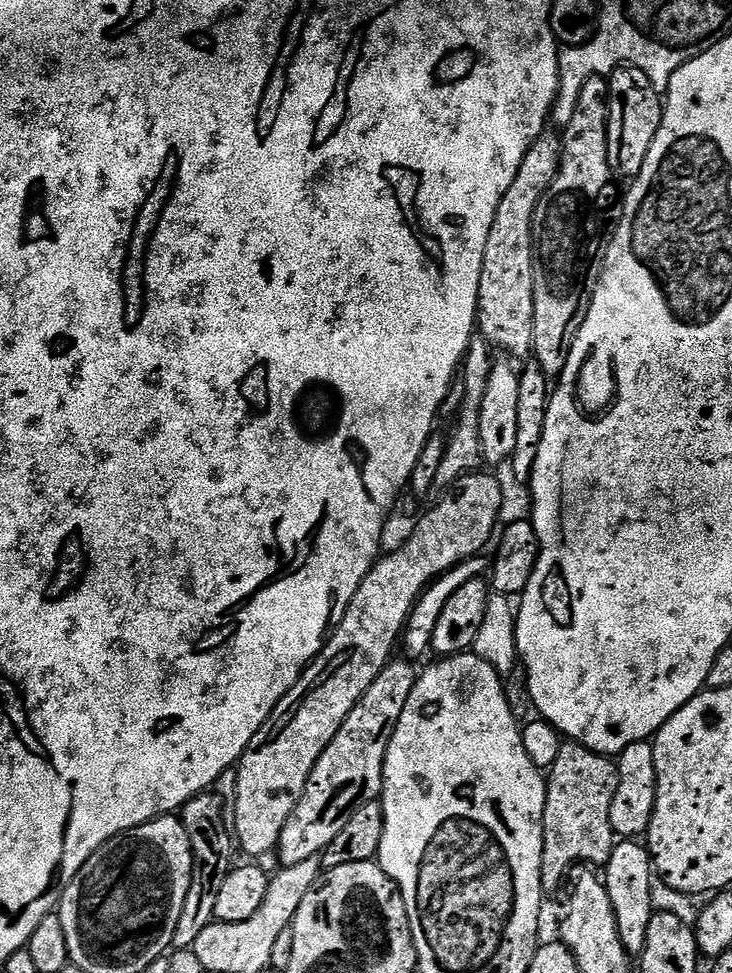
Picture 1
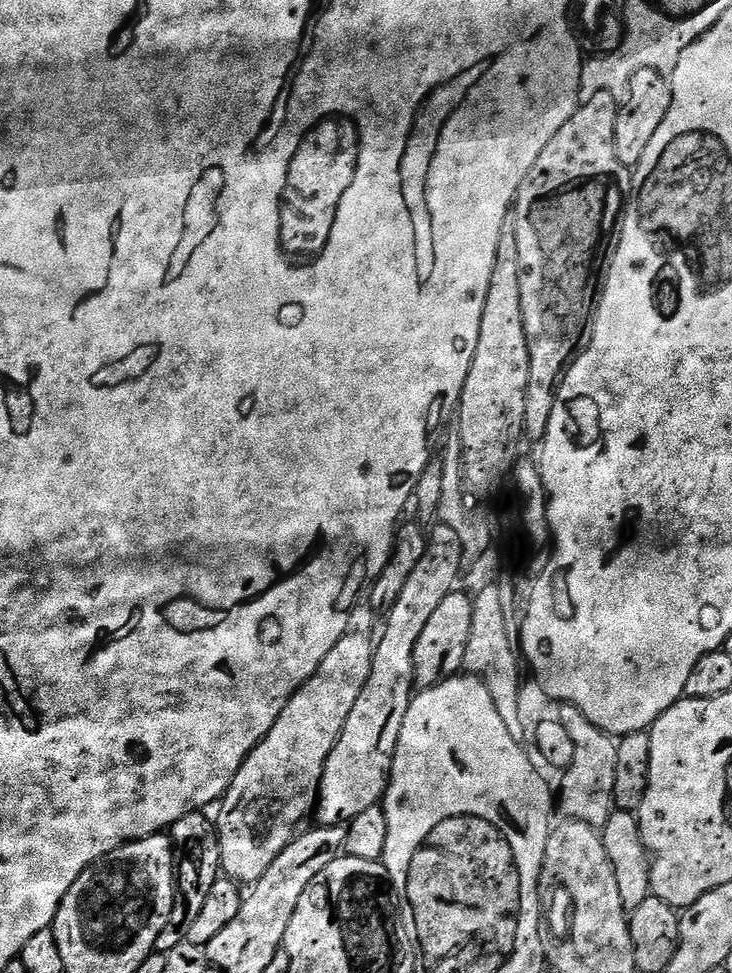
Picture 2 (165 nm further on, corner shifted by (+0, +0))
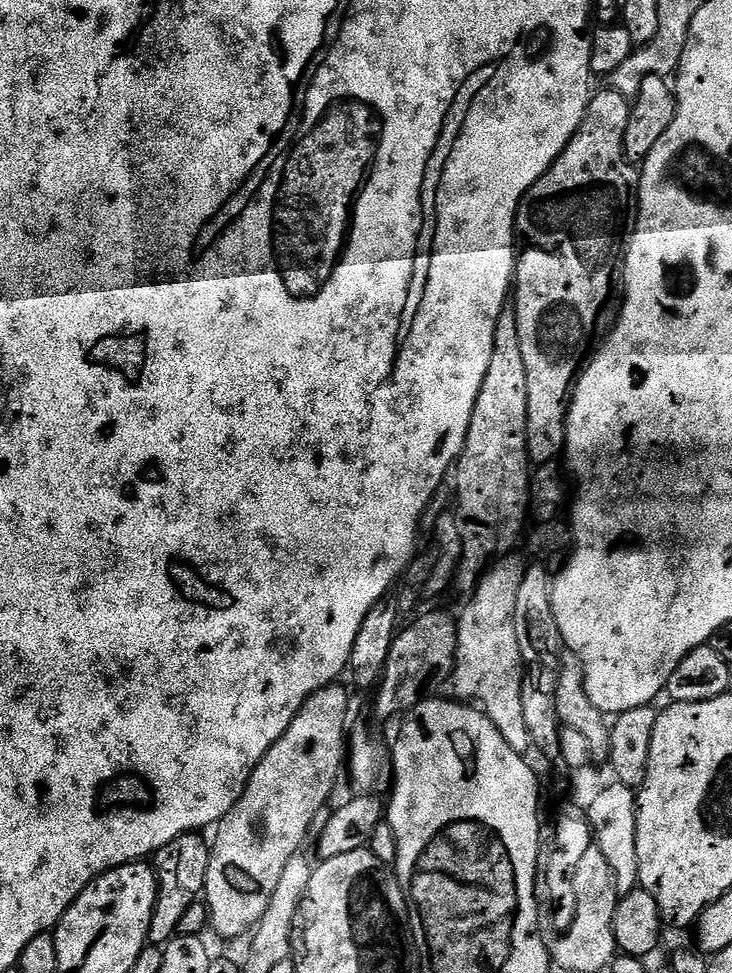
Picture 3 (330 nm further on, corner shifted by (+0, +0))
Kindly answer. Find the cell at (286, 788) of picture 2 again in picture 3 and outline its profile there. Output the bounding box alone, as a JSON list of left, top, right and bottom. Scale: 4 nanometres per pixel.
[202,682,348,936]

